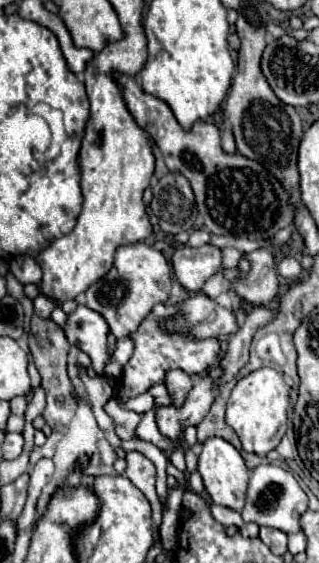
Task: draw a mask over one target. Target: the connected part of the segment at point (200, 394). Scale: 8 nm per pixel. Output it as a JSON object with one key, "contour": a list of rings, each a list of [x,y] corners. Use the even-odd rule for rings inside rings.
{"contour":[[[212,367],[210,375],[206,379],[200,379],[194,383],[194,387],[188,391],[182,405],[170,405],[160,407],[156,411],[156,423],[160,433],[170,439],[174,445],[178,443],[182,431],[190,425],[198,425],[202,417],[208,413],[214,397],[218,391],[212,387],[212,381],[220,375],[220,367]]]}

